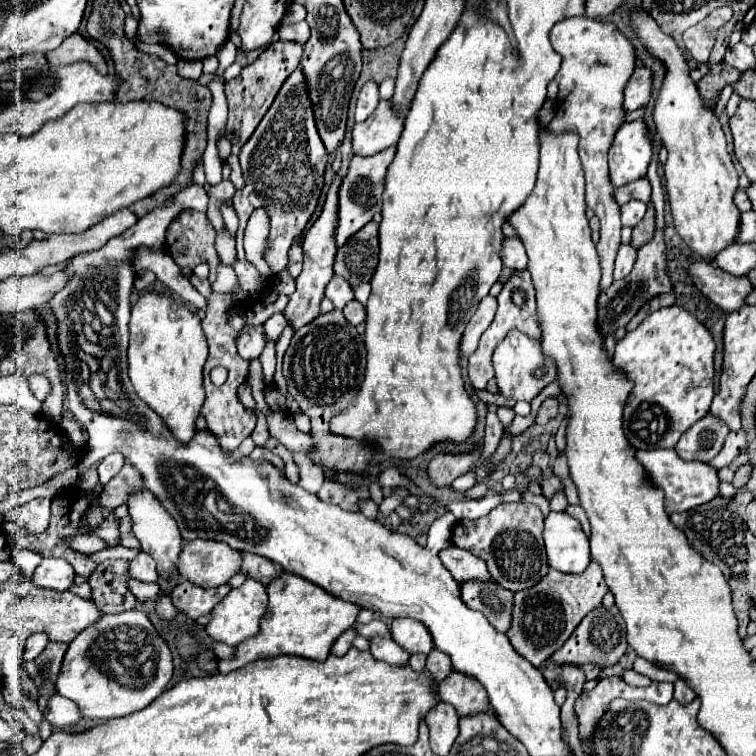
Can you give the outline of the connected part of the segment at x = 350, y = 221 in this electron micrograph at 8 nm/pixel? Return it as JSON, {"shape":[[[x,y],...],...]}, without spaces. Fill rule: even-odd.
{"shape":[[[389,147],[377,155],[371,155],[371,157],[355,155],[351,159],[349,173],[339,187],[339,211],[337,211],[339,219],[337,219],[337,229],[335,229],[335,245],[337,247],[345,245],[345,241],[351,235],[355,235],[365,223],[369,223],[373,219],[375,211],[379,211],[381,193],[383,193],[383,185],[385,185],[385,173],[387,173],[393,157],[395,157],[395,147]]]}

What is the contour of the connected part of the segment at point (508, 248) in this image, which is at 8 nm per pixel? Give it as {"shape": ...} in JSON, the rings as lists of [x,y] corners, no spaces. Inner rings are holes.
{"shape":[[[511,237],[511,239],[505,239],[503,241],[503,249],[501,249],[501,261],[505,267],[509,269],[515,269],[515,271],[521,271],[527,267],[527,253],[523,251],[523,245],[517,237]]]}

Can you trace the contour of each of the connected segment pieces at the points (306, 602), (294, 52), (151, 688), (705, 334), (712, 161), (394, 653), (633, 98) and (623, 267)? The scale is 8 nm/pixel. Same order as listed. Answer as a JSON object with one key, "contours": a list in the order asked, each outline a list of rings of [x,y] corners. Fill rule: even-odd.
{"contours":[[[[281,573],[279,577],[275,577],[275,581],[267,585],[267,593],[269,605],[267,613],[263,615],[259,633],[247,641],[241,641],[239,647],[235,647],[231,659],[219,661],[219,673],[229,673],[257,659],[269,659],[277,655],[297,655],[313,661],[325,661],[331,651],[331,645],[339,639],[343,631],[353,627],[357,613],[361,611],[361,607],[331,597],[329,593],[321,591],[319,585],[313,585],[311,581],[293,573]]],[[[277,41],[271,43],[257,59],[255,63],[243,67],[241,75],[227,81],[225,83],[225,95],[229,101],[229,119],[227,119],[227,133],[225,137],[231,141],[231,155],[227,157],[227,165],[231,167],[231,183],[241,189],[245,185],[243,175],[241,175],[241,167],[239,167],[239,149],[243,145],[243,141],[247,141],[251,137],[251,133],[255,131],[255,127],[259,125],[259,121],[263,119],[263,115],[267,113],[267,109],[271,107],[273,99],[277,97],[277,91],[281,89],[283,81],[297,69],[299,59],[301,59],[303,47],[301,43],[295,41]]],[[[131,609],[117,615],[103,615],[95,625],[89,625],[79,633],[63,657],[61,673],[57,677],[57,693],[75,701],[89,719],[115,719],[145,709],[155,697],[159,697],[173,675],[173,661],[167,643],[157,635],[155,627],[143,611]],[[117,647],[145,647],[147,659],[129,663],[125,667],[119,659],[125,659],[125,651],[117,655]]],[[[677,305],[651,313],[635,331],[627,333],[625,339],[617,343],[613,367],[621,369],[633,381],[633,389],[623,411],[623,423],[627,423],[627,439],[635,449],[673,447],[693,423],[709,413],[709,405],[715,395],[713,355],[715,341],[711,333],[689,311]]],[[[631,9],[629,17],[631,17],[631,27],[637,33],[637,37],[641,39],[647,53],[657,57],[665,65],[665,79],[663,79],[663,85],[659,89],[657,101],[653,107],[653,121],[655,121],[655,131],[659,135],[663,147],[669,153],[663,169],[665,169],[665,191],[667,191],[667,199],[671,205],[675,229],[693,253],[711,261],[721,249],[725,249],[727,245],[731,245],[735,241],[735,235],[739,231],[739,215],[741,213],[733,203],[733,193],[737,191],[739,175],[735,171],[731,155],[727,153],[727,143],[725,143],[721,123],[713,111],[705,109],[705,103],[697,91],[697,85],[689,75],[689,67],[687,67],[687,59],[685,59],[683,49],[675,43],[675,39],[671,35],[667,35],[659,29],[655,19],[647,11]]],[[[371,637],[369,639],[369,651],[373,657],[385,661],[385,663],[391,663],[391,665],[407,665],[409,663],[409,655],[405,649],[399,649],[399,645],[389,639],[389,637]]],[[[643,65],[633,71],[631,81],[627,81],[627,89],[625,89],[625,95],[623,95],[623,109],[625,111],[635,111],[649,101],[651,81],[653,81],[651,71],[645,69]]],[[[621,245],[617,259],[615,259],[615,279],[623,279],[627,277],[627,273],[633,269],[635,265],[635,257],[637,251],[631,245]]]]}

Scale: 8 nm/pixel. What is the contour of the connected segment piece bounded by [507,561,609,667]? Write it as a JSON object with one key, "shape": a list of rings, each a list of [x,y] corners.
{"shape":[[[591,561],[589,567],[579,575],[565,575],[555,569],[527,591],[519,591],[513,597],[513,617],[507,637],[515,651],[519,651],[529,663],[541,667],[563,643],[571,637],[581,619],[601,605],[603,595],[607,593],[603,571],[597,561]]]}

